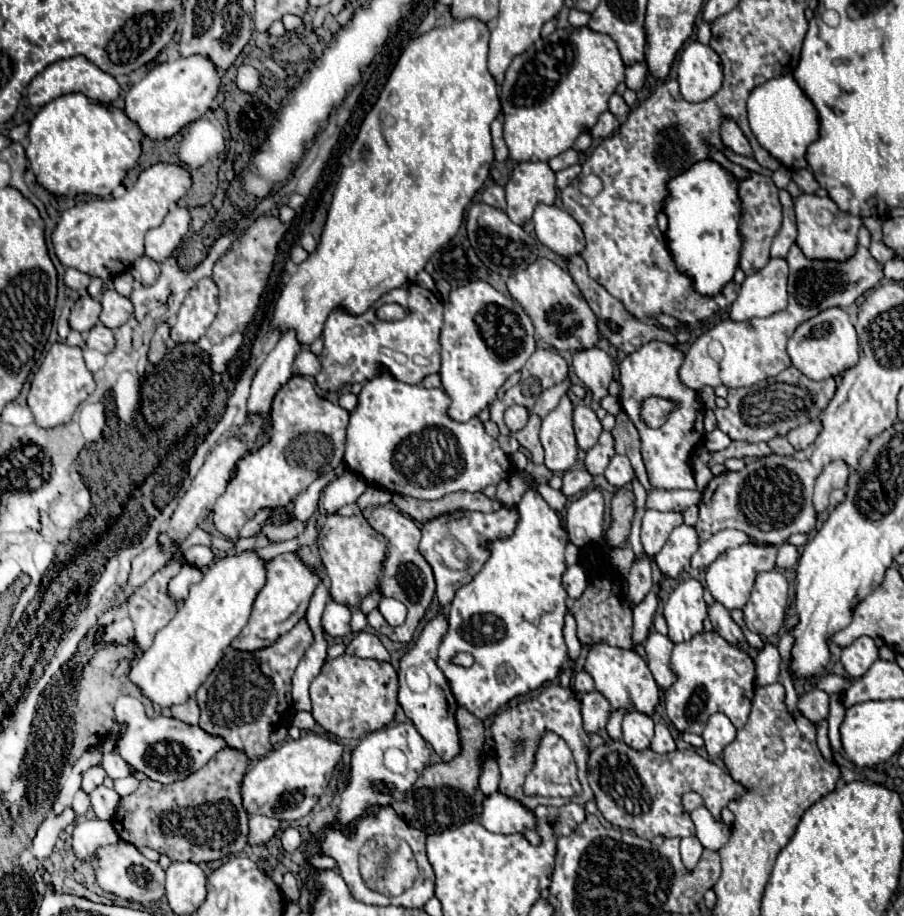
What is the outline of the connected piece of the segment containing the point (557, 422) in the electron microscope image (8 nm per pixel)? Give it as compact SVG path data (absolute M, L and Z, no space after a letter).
M568 396L542 420L540 440L546 452L546 466L552 472L566 472L578 460L578 444L572 430L572 402Z

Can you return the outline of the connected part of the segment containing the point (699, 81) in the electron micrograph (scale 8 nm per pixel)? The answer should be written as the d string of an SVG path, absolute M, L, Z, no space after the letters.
M698 40L690 42L680 56L678 84L680 94L688 102L702 102L714 96L722 86L722 64L718 54Z

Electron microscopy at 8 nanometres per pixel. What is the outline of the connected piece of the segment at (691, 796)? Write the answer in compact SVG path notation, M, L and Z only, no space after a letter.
M688 792L682 796L682 806L684 806L684 812L691 813L694 809L703 806L702 797L695 792Z

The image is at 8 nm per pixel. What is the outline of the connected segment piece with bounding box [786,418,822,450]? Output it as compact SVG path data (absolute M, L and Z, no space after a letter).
M814 418L814 420L810 420L808 424L802 424L802 426L798 426L798 428L794 428L794 430L790 430L788 434L786 434L786 438L788 438L788 442L796 448L796 450L804 450L804 448L808 448L814 440L816 440L816 436L822 432L822 422L820 422L820 418Z

